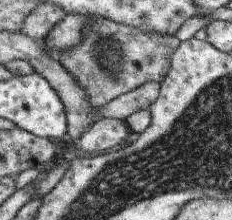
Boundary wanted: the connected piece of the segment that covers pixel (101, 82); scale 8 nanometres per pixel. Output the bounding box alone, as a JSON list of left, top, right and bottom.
[56,18,180,110]

